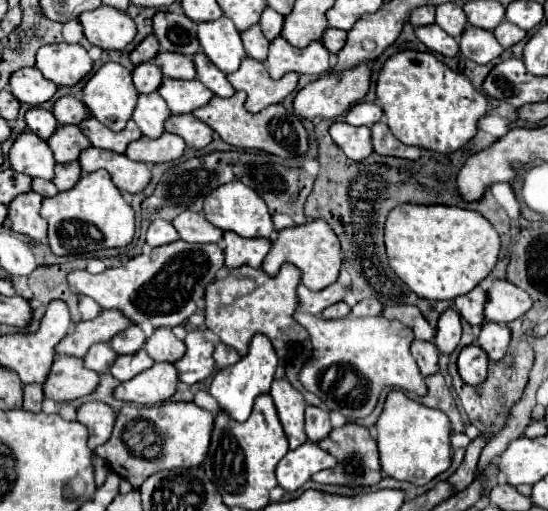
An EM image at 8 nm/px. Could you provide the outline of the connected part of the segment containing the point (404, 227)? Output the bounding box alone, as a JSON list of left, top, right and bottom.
[385,205,501,299]

